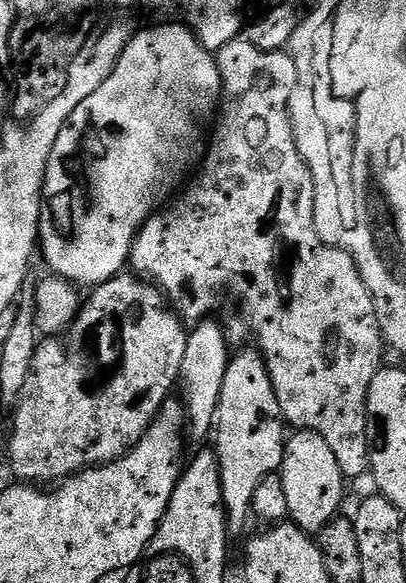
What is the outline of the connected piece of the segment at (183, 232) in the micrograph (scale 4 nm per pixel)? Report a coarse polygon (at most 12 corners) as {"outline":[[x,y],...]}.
{"outline":[[246,39],[128,264],[258,339],[283,421],[370,470],[378,311],[316,230],[291,53]]}

